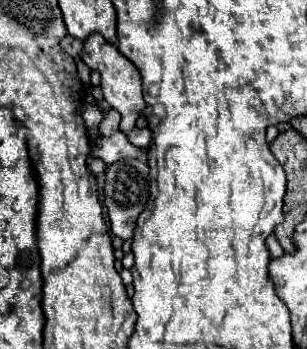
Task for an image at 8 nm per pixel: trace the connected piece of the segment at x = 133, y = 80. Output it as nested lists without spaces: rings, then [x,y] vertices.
[[[93,33],[93,37],[89,37],[83,43],[83,51],[81,51],[81,59],[89,69],[99,71],[101,75],[101,89],[103,89],[103,97],[105,101],[117,109],[121,113],[121,131],[129,133],[131,129],[135,129],[135,123],[139,117],[143,117],[143,109],[147,107],[143,93],[141,93],[141,77],[139,71],[135,69],[135,65],[131,65],[131,61],[127,61],[115,45],[107,43],[103,37],[99,37],[99,33]]]

